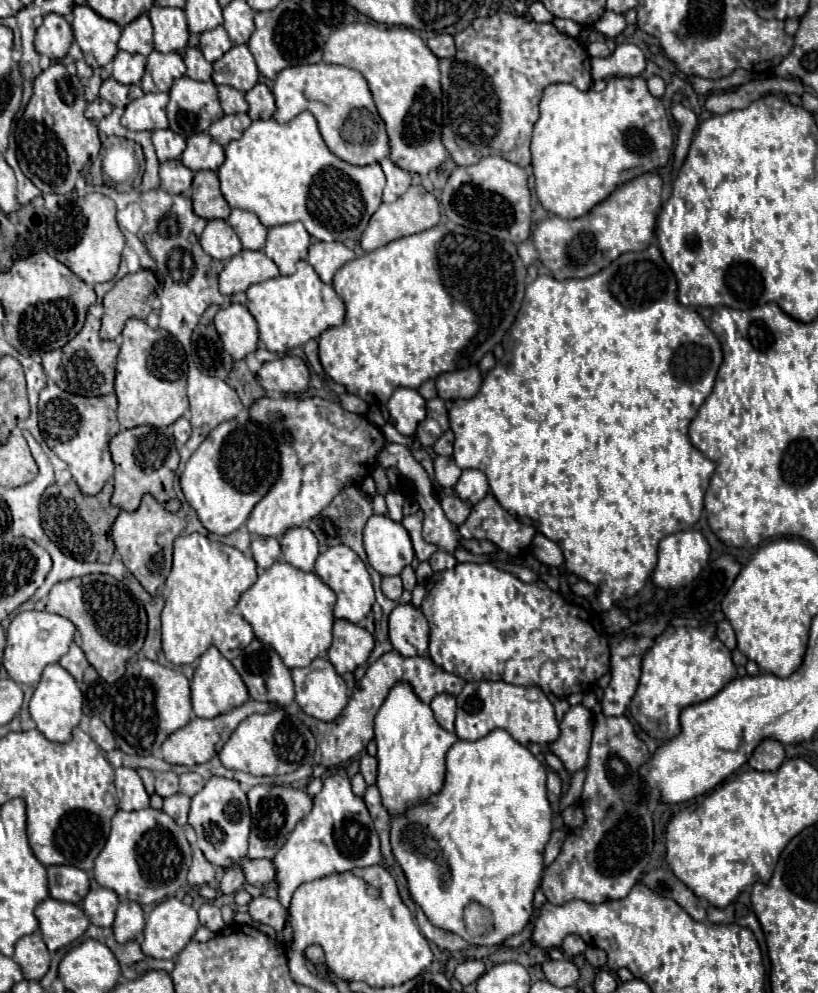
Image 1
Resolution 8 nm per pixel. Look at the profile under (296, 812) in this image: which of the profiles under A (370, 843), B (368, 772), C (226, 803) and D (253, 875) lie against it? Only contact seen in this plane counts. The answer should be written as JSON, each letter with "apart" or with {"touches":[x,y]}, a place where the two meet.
{"A":{"touches":[293,829]},"B":"apart","C":{"touches":[250,822]},"D":{"touches":[258,858]}}

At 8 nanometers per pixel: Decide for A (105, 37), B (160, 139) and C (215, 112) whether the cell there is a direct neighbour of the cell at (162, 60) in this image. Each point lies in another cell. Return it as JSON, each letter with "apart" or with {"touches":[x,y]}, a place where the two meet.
{"A":"apart","B":"apart","C":{"touches":[173,82]}}

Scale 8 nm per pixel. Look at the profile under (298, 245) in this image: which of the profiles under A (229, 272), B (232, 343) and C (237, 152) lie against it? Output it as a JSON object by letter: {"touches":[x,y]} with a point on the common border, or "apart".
{"A":{"touches":[272,260]},"B":"apart","C":{"touches":[293,222]}}

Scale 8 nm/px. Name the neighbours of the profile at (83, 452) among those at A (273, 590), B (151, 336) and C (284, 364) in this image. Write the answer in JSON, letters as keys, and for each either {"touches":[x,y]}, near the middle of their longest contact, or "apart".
{"A":"apart","B":{"touches":[116,410]},"C":"apart"}

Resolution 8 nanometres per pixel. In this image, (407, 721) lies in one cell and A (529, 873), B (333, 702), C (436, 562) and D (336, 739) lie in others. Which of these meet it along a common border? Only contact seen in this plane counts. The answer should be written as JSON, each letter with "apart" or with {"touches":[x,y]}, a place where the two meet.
{"A":{"touches":[436,793]},"B":"apart","C":"apart","D":{"touches":[387,696]}}

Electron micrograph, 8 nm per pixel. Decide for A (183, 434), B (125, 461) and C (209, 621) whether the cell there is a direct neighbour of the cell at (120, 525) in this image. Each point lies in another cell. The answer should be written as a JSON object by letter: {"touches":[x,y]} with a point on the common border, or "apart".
{"A":"apart","B":{"touches":[141,500]},"C":{"touches":[171,565]}}

